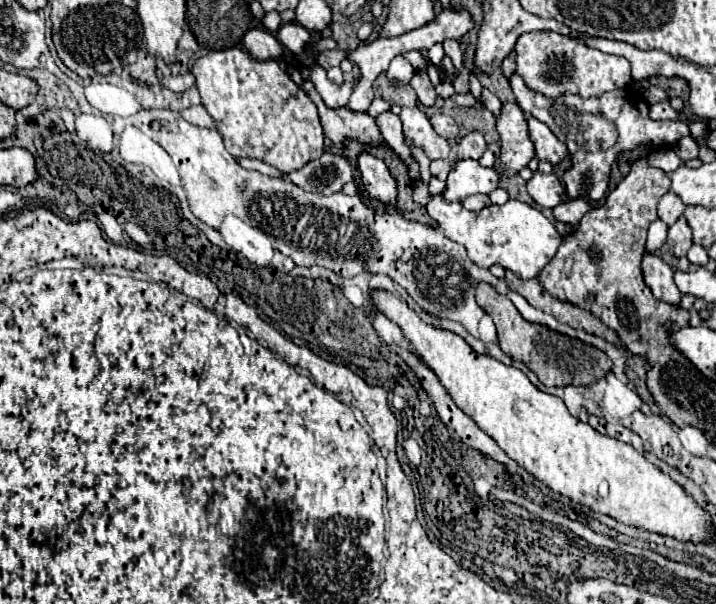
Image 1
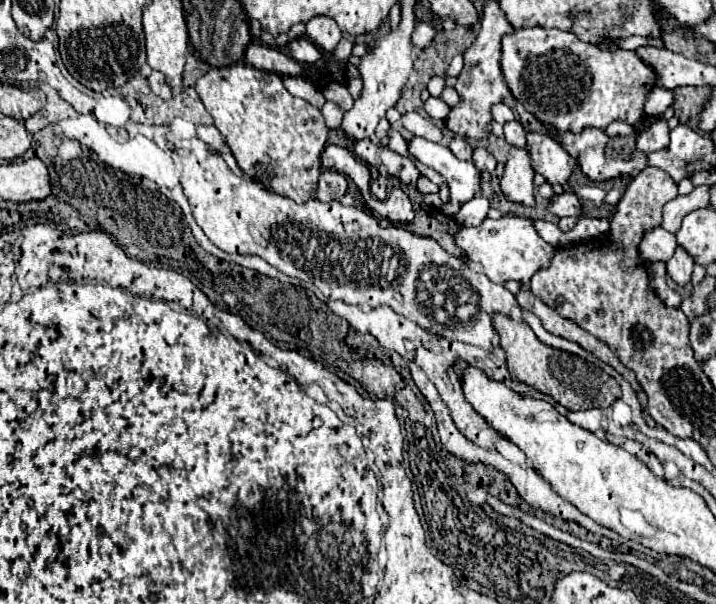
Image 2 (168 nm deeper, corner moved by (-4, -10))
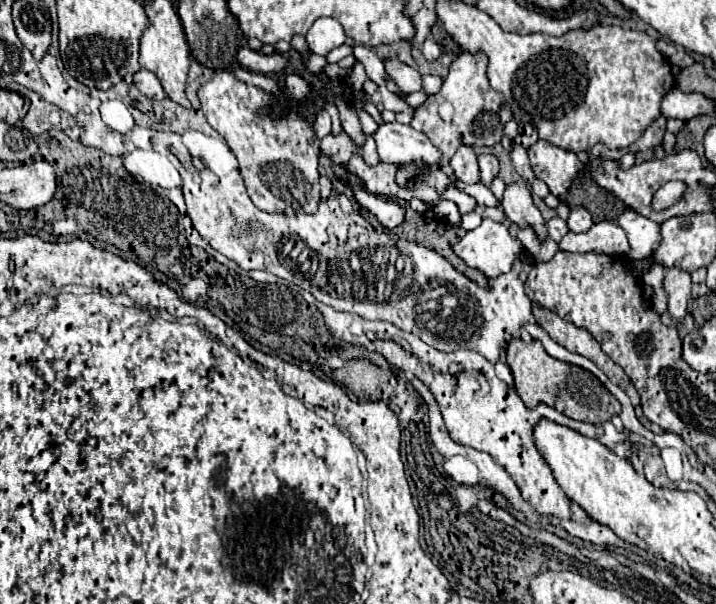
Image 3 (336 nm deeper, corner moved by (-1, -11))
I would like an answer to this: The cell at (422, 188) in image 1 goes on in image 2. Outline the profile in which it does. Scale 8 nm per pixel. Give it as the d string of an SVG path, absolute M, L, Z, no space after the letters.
M414 136L412 140L408 140L408 156L436 170L448 180L450 202L442 204L440 208L448 216L456 216L460 206L472 200L480 190L480 172L476 170L476 166L472 162L458 160L444 144Z

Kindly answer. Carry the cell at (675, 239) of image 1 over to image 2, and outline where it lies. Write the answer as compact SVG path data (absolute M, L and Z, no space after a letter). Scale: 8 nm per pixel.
M676 250L674 256L666 262L668 266L668 276L678 284L678 286L686 286L690 282L690 276L692 276L692 268L694 268L694 262L690 258L690 254L684 254L684 250Z

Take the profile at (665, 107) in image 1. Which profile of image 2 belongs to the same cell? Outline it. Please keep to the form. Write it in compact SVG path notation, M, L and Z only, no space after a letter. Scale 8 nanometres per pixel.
M656 120L648 130L644 130L638 140L636 140L636 148L640 152L656 152L668 146L670 142L670 130L666 126L666 120Z

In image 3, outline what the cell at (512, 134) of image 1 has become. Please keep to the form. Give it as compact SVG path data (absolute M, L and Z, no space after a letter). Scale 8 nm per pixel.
M523 181L511 183L505 187L505 195L501 199L505 215L521 227L531 227L539 237L545 237L545 221L541 211L535 207L531 199L531 191Z

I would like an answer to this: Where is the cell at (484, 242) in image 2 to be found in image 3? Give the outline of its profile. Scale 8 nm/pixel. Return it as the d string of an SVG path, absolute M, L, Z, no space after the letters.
M483 219L477 229L467 231L465 237L453 245L453 251L469 267L479 269L487 279L491 279L509 273L525 247L509 233L503 223Z

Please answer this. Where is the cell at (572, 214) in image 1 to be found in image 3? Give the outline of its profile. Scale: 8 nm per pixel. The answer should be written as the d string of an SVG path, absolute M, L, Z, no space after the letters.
M554 217L547 223L547 231L549 231L549 237L551 239L555 239L557 243L569 233L569 229L567 229L567 223L561 219L561 217Z

